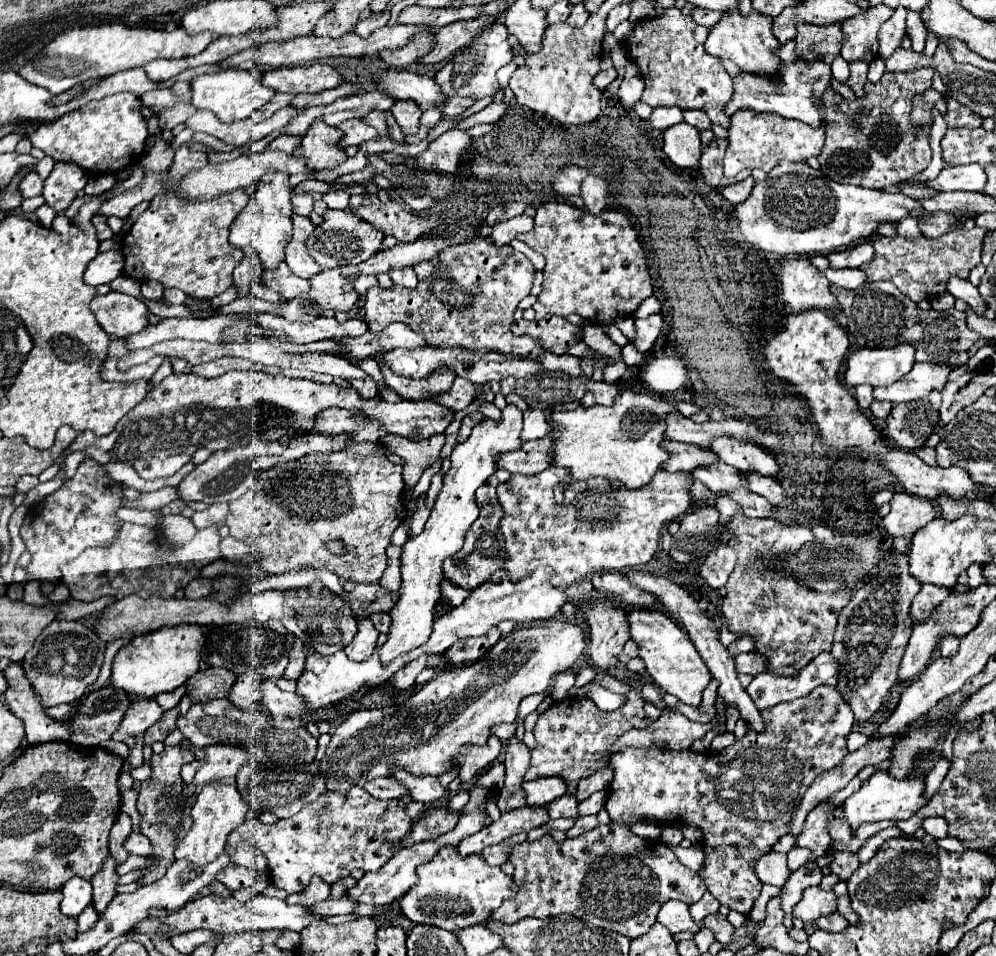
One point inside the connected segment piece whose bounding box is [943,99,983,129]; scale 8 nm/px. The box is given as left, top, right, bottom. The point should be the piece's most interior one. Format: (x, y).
(956, 116)

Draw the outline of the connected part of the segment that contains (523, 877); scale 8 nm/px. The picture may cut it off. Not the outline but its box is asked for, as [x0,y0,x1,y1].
[491,821,707,939]

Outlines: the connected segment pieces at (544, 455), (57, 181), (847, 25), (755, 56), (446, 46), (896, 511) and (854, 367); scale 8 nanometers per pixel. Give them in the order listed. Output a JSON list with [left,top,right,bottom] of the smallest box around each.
[[497,437,553,475],[43,163,87,209],[841,5,893,63],[705,9,781,85],[419,17,491,65],[883,493,937,539],[845,345,915,387]]

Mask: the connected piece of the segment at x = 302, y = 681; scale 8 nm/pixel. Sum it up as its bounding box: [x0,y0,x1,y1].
[297,651,421,709]

